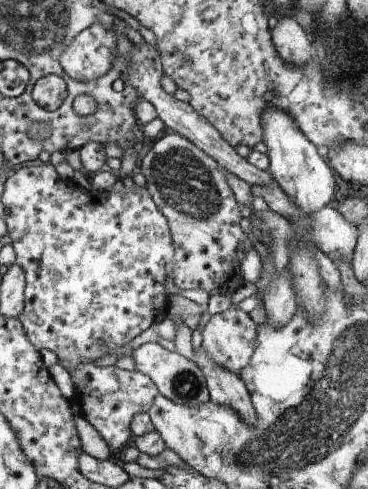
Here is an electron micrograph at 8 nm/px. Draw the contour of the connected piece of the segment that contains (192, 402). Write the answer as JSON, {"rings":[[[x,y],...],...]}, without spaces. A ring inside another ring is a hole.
{"rings":[[[146,343],[134,349],[131,355],[136,370],[147,374],[159,389],[159,394],[172,402],[189,407],[200,407],[210,402],[210,389],[207,387],[206,374],[195,362],[177,352],[168,351],[158,343]]]}

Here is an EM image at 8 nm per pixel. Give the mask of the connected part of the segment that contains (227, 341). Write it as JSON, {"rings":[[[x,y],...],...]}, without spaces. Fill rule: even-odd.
{"rings":[[[238,308],[227,309],[212,315],[210,320],[201,328],[203,338],[201,348],[218,366],[239,375],[243,368],[251,362],[257,346],[257,338],[256,324],[248,313]]]}

